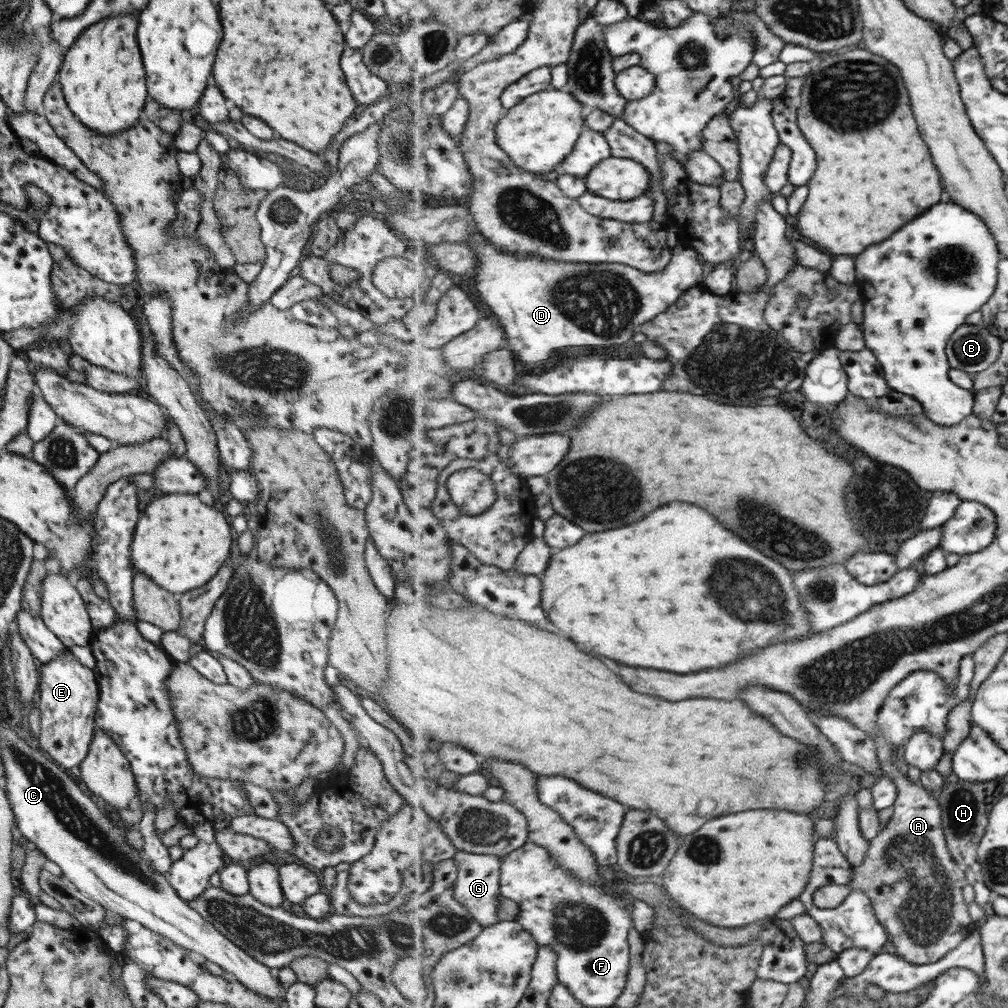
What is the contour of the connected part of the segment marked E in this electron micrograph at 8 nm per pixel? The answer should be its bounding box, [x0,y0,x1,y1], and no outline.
[38,653,98,770]

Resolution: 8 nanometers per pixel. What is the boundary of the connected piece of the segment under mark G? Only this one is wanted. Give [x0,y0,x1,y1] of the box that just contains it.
[454,851,502,927]

